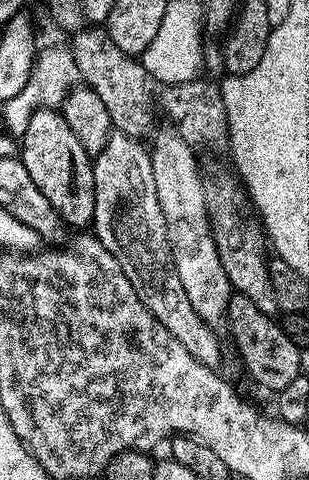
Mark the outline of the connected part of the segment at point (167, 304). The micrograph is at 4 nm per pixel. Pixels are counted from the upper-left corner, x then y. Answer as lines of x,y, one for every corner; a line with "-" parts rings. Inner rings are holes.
114,131
111,132
104,149
93,158
93,236
97,237
100,243
104,243
104,247
108,251
112,251
116,263
120,263
120,271
124,271
124,275
128,275
128,283
132,283
132,287
136,291
136,295
140,295
144,307
148,307
148,311
152,311
152,315
156,315
159,323
168,327
168,331
172,331
172,335
176,335
176,339
180,339
180,343
184,343
184,347
200,363
218,367
222,361
222,345
218,342
217,335
214,334
217,332
207,325
204,319
200,319
200,315
196,315
196,310
192,308
192,302
188,300
184,286
180,284
180,275
176,275
176,267
168,243
168,227
164,225
164,211
160,207
160,199
156,199
156,179
152,179
150,154
147,146
145,144
142,146
142,144
143,142
137,137
129,137

